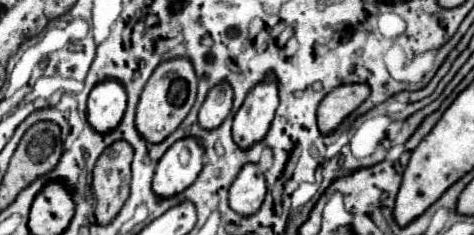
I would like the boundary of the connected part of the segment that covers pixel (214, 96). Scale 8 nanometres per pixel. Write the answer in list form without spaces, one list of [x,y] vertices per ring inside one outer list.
[[[227,84],[215,86],[207,94],[207,98],[205,98],[205,102],[203,102],[201,110],[199,110],[201,128],[205,128],[205,130],[219,128],[223,124],[223,120],[227,118],[227,114],[231,112],[231,104],[233,104],[231,88]]]

